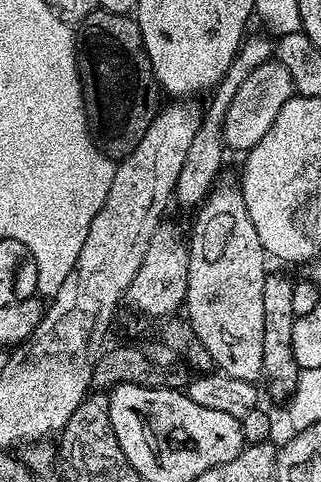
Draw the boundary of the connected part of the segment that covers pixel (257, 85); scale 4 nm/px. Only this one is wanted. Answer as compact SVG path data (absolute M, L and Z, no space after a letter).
M272 58L257 66L257 70L253 70L253 74L249 74L245 82L241 82L233 103L229 105L229 114L225 114L224 145L230 151L232 148L240 154L250 152L253 146L257 146L257 142L261 142L261 138L265 138L265 133L268 132L269 126L273 126L281 106L285 106L285 102L289 102L289 98L294 95L296 95L294 78L278 59Z

